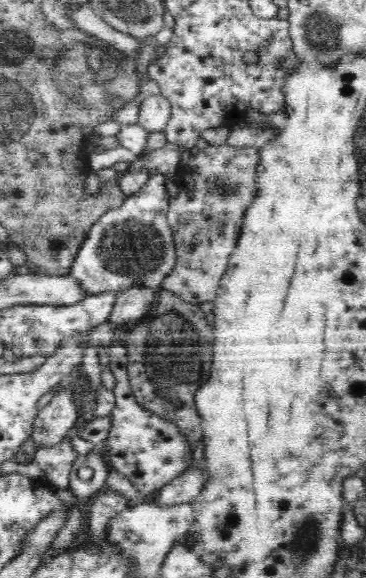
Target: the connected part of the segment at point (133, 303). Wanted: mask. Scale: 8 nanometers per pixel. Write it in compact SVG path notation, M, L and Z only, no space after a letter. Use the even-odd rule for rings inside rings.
M141 285L132 286L123 293L116 293L116 301L112 306L108 321L118 327L143 320L155 304L154 296L155 290L142 288Z

